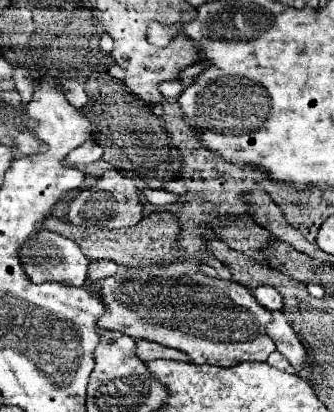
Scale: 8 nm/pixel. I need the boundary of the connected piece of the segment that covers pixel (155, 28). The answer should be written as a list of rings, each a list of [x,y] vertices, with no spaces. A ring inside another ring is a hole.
[[[151,21],[147,29],[147,41],[157,47],[167,47],[169,41],[179,33],[179,25],[161,25],[159,21]]]

